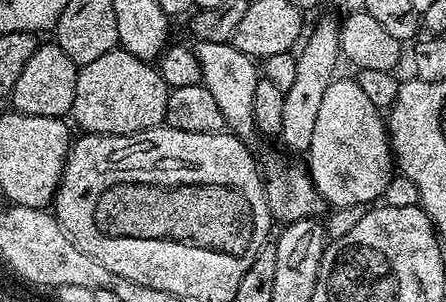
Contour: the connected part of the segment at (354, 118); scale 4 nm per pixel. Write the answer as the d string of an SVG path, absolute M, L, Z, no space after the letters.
M335 77L328 92L324 92L324 100L316 116L316 129L312 132L309 158L309 176L318 189L321 201L331 202L331 207L366 208L385 195L390 179L396 173L394 155L390 152L388 126L383 111L378 110L372 100L368 100L353 77Z

